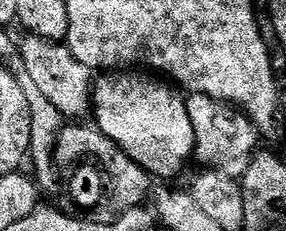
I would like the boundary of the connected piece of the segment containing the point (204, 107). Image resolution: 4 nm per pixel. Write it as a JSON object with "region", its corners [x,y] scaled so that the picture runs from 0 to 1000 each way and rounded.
{"region":[[[675,403],[654,424],[664,532],[678,550],[682,693],[703,697],[731,736],[783,749],[794,766],[850,771],[874,723],[881,684],[902,658],[895,537],[867,511],[867,494],[780,442],[752,437],[703,403]]]}

